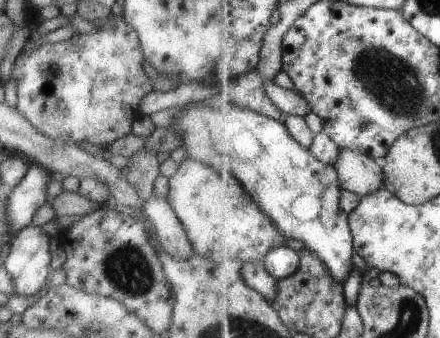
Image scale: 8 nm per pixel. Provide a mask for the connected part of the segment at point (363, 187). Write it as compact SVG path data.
M342 149L336 167L345 191L353 191L364 197L385 186L384 164L368 154Z

